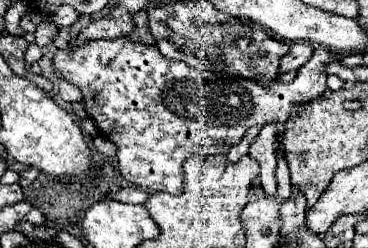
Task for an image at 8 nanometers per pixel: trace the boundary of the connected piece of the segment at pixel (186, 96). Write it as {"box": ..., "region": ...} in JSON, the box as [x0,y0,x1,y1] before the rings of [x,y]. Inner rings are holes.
{"box":[54,37,336,195],"region":[[[122,37],[122,41],[128,43],[122,43],[124,47],[116,47],[116,41],[118,39],[88,41],[72,53],[68,53],[66,47],[60,47],[54,55],[54,67],[64,75],[68,83],[82,89],[82,101],[88,115],[100,127],[102,137],[116,143],[118,169],[122,177],[136,187],[150,189],[152,193],[166,191],[172,195],[180,195],[184,191],[184,161],[190,159],[190,155],[198,151],[204,155],[220,155],[226,147],[238,145],[250,127],[286,123],[292,117],[292,109],[298,111],[326,91],[324,63],[328,63],[328,59],[336,59],[334,55],[328,55],[328,51],[316,49],[310,61],[306,61],[298,69],[294,81],[284,83],[280,79],[274,79],[272,83],[264,85],[254,79],[242,79],[214,71],[198,71],[182,61],[166,59],[154,45],[140,45]]]}

